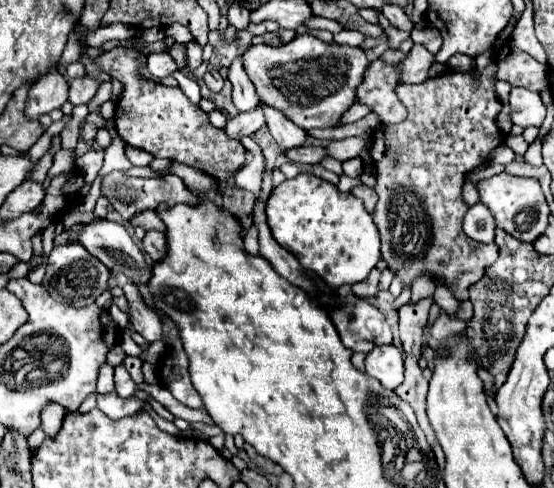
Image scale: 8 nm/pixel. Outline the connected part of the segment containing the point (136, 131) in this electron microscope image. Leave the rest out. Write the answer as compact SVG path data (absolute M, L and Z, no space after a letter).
M119 46L97 58L97 64L111 78L123 84L123 94L117 100L115 110L115 130L125 144L141 148L155 158L183 162L217 180L229 180L237 170L241 170L245 162L245 148L241 142L215 128L207 114L197 104L193 104L181 88L169 88L143 78L139 74L139 70L147 64L147 56L143 52Z

